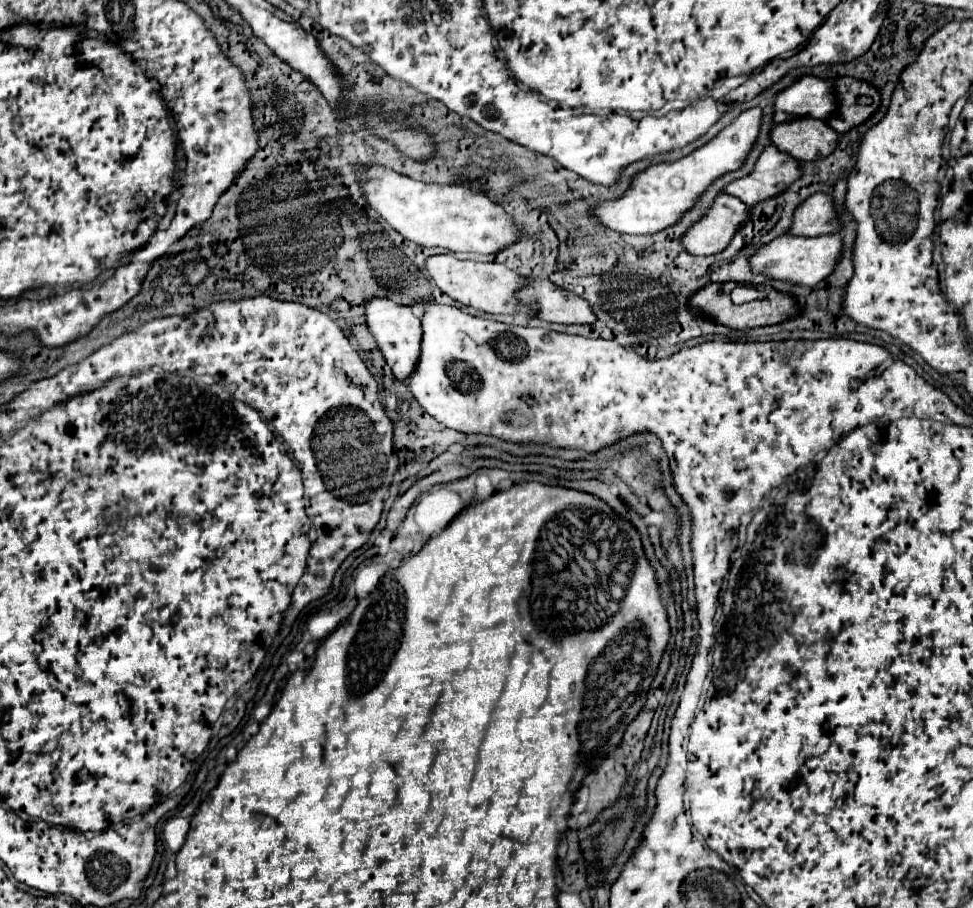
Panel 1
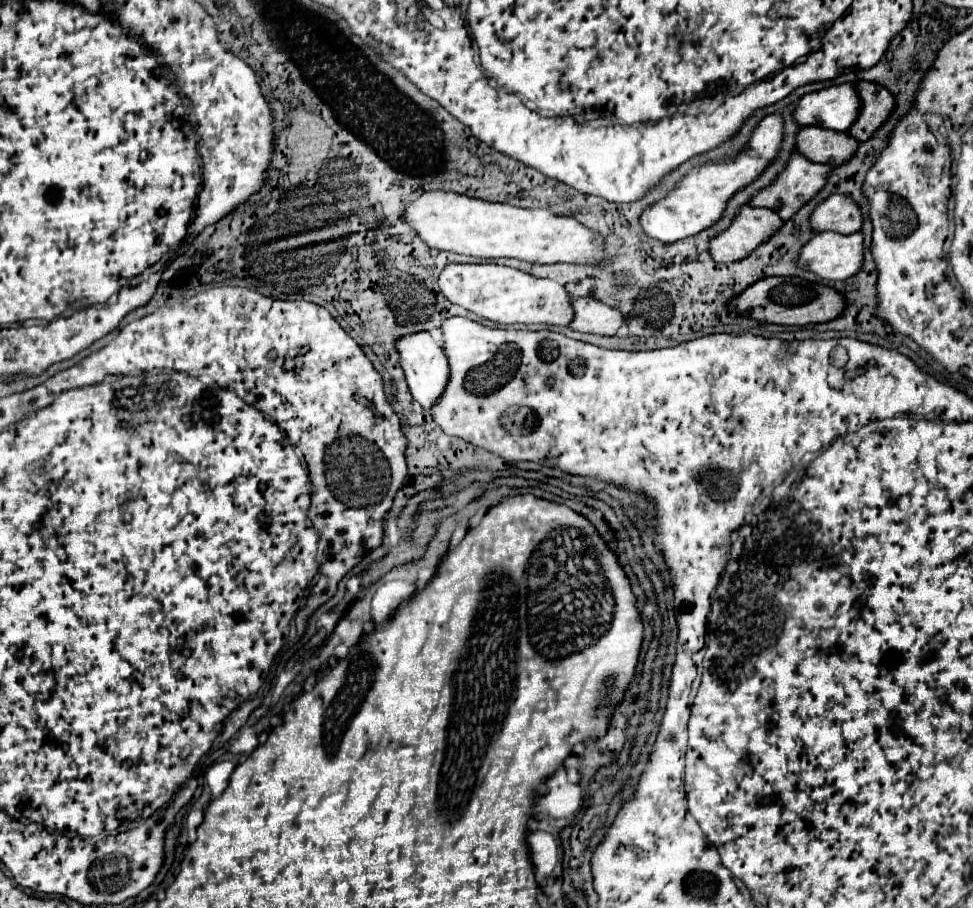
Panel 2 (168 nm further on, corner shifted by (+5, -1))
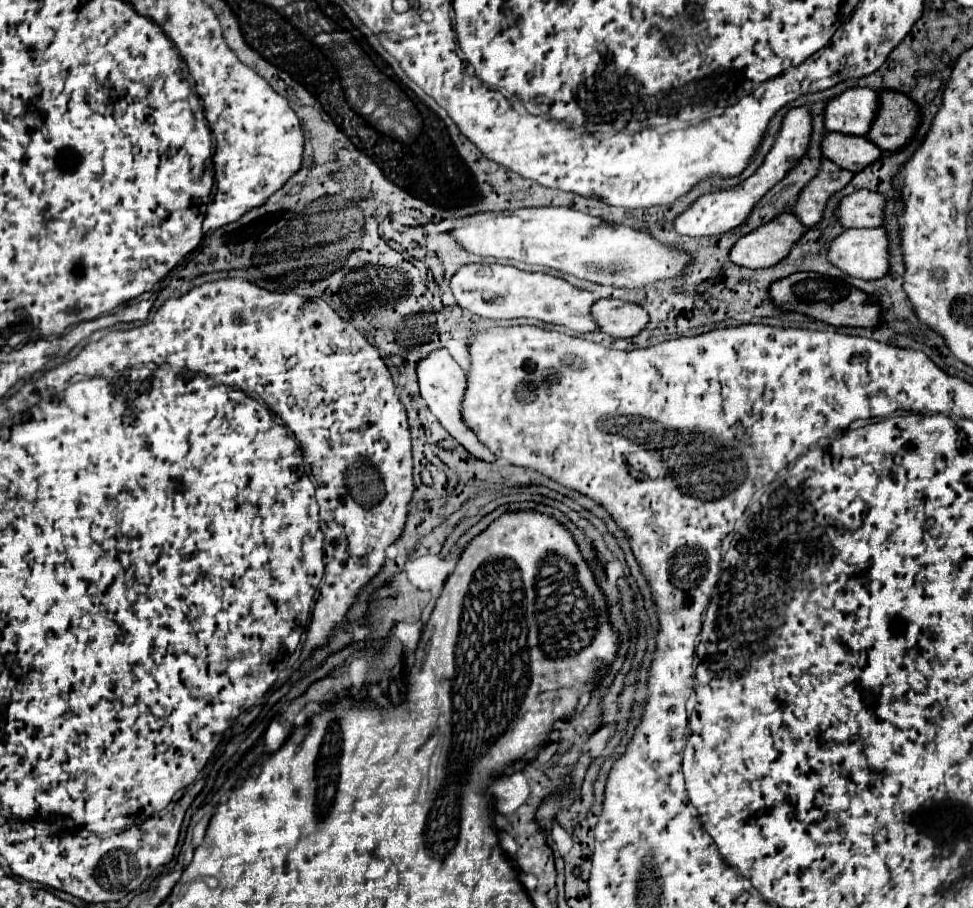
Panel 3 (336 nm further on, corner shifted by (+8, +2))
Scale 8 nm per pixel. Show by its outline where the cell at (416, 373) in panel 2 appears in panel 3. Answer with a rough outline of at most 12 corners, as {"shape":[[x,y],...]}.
{"shape":[[447,349],[417,363],[421,397],[477,459],[497,457],[461,419],[467,375]]}

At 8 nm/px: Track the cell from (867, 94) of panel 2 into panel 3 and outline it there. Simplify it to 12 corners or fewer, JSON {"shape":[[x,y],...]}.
{"shape":[[883,91],[867,139],[899,151],[919,123],[917,103]]}

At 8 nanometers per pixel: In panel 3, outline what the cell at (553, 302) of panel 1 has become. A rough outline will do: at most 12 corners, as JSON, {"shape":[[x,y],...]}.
{"shape":[[599,299],[591,315],[611,337],[635,337],[649,315],[641,305]]}

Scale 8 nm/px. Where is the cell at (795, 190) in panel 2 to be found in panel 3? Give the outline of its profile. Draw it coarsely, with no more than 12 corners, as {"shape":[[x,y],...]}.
{"shape":[[829,159],[801,191],[793,213],[803,225],[821,221],[827,201],[853,173]]}

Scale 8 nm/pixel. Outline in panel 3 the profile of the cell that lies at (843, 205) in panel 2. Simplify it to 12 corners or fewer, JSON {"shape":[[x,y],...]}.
{"shape":[[855,191],[837,207],[849,227],[881,227],[885,197]]}

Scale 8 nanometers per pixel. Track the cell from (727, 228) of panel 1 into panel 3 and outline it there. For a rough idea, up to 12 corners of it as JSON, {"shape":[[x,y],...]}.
{"shape":[[793,213],[741,237],[729,259],[773,267],[807,227]]}

